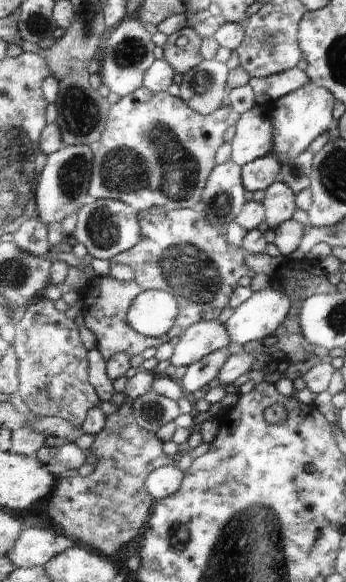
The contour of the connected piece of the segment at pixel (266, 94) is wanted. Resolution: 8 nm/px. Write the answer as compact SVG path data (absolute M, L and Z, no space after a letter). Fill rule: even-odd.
M297 67L267 78L252 78L250 84L255 89L257 100L261 105L264 105L270 101L276 103L289 93L298 91L301 87L312 83L308 71Z

